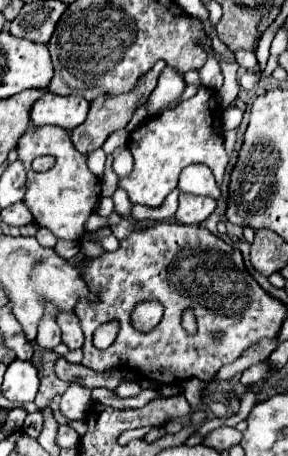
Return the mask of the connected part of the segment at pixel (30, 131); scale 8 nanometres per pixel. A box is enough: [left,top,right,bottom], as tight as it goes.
[17,124,101,240]

